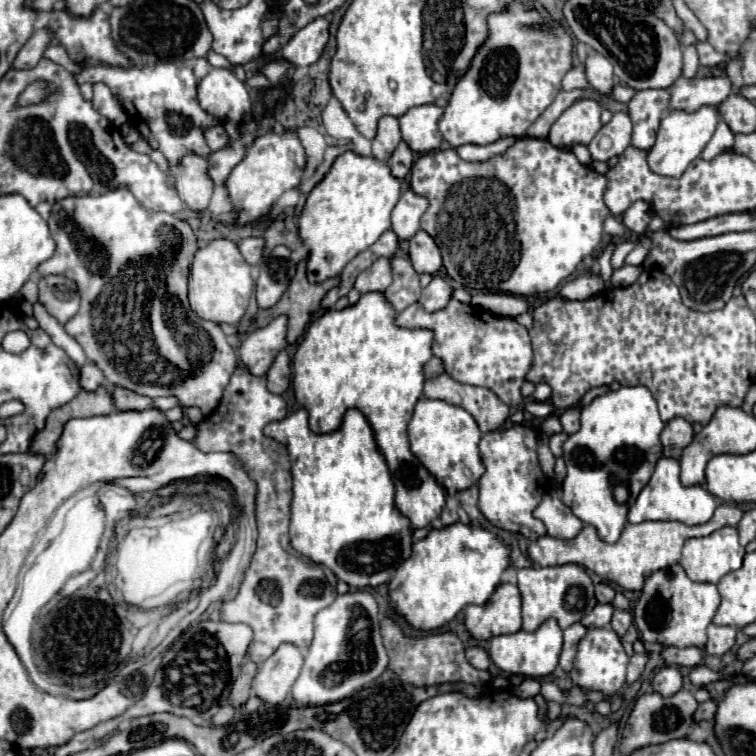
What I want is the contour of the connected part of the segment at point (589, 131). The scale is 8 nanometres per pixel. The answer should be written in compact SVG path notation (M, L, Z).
M576 100L552 124L548 140L556 148L572 148L576 144L590 144L602 128L600 104L596 100Z

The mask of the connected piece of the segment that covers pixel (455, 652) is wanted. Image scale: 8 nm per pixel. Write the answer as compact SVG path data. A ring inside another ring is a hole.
M386 618L382 622L382 638L384 648L390 656L388 668L408 684L430 686L442 682L468 682L474 686L484 686L492 680L492 674L488 670L478 670L468 664L468 660L464 658L464 644L456 634L430 634L424 638L406 638L402 636L400 628L390 618Z

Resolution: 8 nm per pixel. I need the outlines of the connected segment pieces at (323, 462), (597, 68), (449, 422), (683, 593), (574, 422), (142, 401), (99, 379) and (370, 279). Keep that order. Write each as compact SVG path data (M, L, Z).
M296 410L294 414L270 422L264 428L266 436L288 448L292 460L292 520L290 520L290 544L296 552L310 558L316 564L330 568L338 580L344 580L350 588L374 588L392 578L396 568L410 556L412 530L408 520L394 506L394 484L388 466L378 452L372 436L372 428L360 410L348 410L342 426L332 434L314 434L308 428L308 412Z
M590 52L586 58L586 78L594 90L608 94L612 90L612 64L598 52Z
M420 398L408 422L408 436L412 454L440 482L440 486L446 488L448 494L470 488L482 476L484 466L478 454L480 430L474 418L464 408L446 404L442 400Z
M680 564L666 566L654 572L634 606L634 624L640 630L644 642L658 642L662 646L696 646L706 644L706 628L712 622L720 604L720 594L716 584L698 584L692 582Z
M574 406L574 408L568 408L560 414L560 424L562 424L562 430L566 434L574 434L578 432L580 428L580 408Z
M114 388L112 396L114 396L114 406L118 412L128 412L128 410L140 412L144 408L150 408L150 404L152 404L152 398L140 396L140 394L126 390L126 388Z
M88 362L82 366L80 370L80 386L84 392L94 392L98 386L104 386L106 380L104 380L104 374L98 370L96 364Z
M380 258L376 260L370 268L366 268L364 272L360 272L360 276L356 278L354 288L360 294L368 294L368 292L384 292L392 282L392 270L390 270L390 260Z

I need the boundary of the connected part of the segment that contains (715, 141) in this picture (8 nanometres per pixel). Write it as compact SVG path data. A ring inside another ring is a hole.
M720 120L720 124L718 124L718 128L716 128L716 132L714 132L714 136L712 136L712 140L706 144L706 148L702 150L702 158L704 160L712 160L714 156L718 156L720 152L726 152L726 150L730 150L734 146L734 134L732 134L732 130L728 128L728 124L724 122L724 120Z

